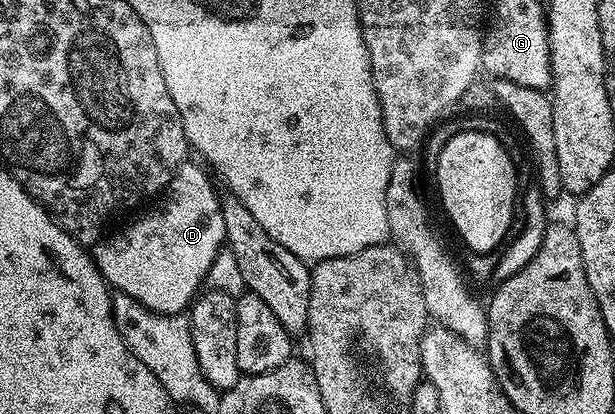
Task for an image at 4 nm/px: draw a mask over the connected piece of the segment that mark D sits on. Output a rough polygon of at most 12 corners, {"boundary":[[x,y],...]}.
{"boundary":[[184,163],[151,213],[92,246],[111,290],[185,314],[226,240]]}

